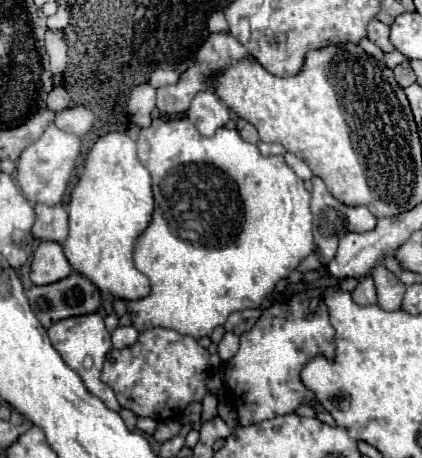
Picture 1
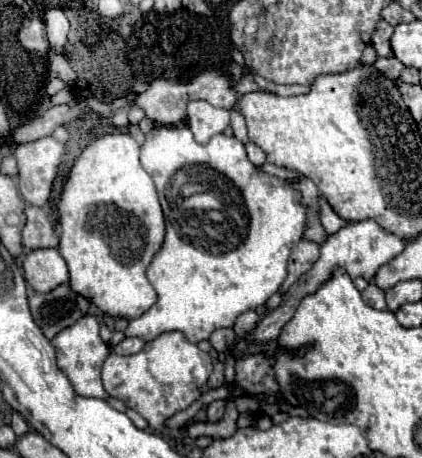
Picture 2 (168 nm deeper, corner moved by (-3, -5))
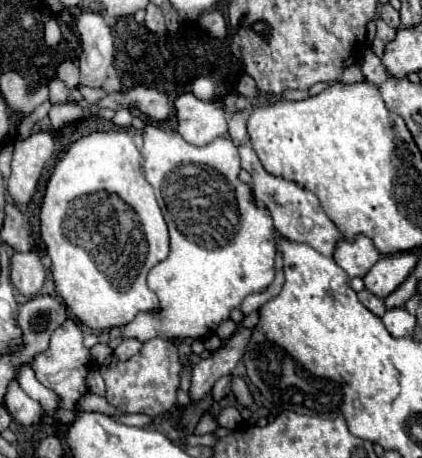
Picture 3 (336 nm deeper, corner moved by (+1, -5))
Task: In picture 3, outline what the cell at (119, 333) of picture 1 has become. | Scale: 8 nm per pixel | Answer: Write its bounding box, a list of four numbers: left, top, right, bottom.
[113,339,141,361]

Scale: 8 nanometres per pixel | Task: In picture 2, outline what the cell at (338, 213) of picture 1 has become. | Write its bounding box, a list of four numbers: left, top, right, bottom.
[321,197,347,235]

